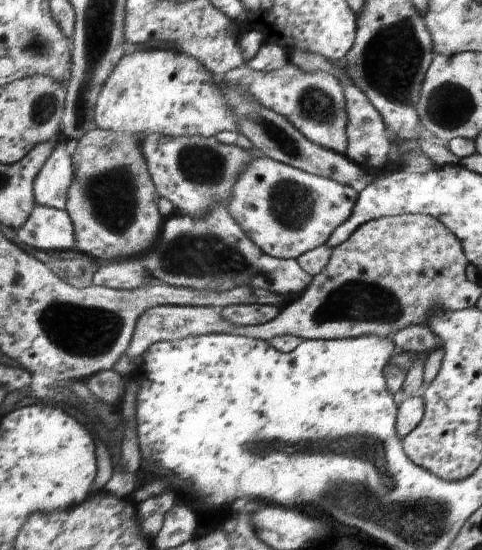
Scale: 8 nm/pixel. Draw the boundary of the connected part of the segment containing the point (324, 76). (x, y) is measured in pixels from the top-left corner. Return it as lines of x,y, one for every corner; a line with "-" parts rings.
291,58
284,67
276,71
256,71
250,69
247,65
242,65
238,69
228,70
222,77
228,86
243,86
246,88
248,94
255,96
264,107
270,108
278,115
288,119
312,143
346,155
347,147
350,145
350,141
347,139
347,123
350,120
347,118
347,102
343,86
336,76
328,72
304,72
298,66
296,59

